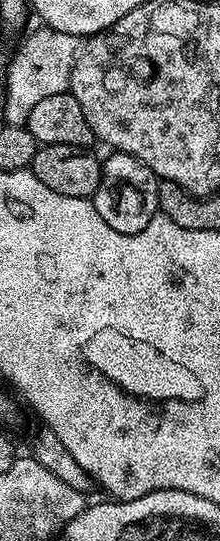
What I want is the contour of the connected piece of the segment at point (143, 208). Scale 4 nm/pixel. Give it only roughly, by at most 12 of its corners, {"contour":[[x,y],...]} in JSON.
{"contour":[[123,151],[102,160],[97,213],[126,235],[161,211],[159,176]]}

